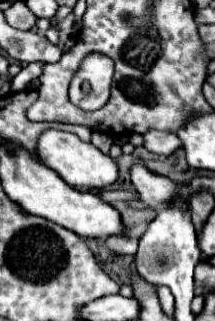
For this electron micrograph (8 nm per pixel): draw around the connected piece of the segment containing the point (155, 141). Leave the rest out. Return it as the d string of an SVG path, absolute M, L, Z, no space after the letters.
M148 131L144 139L146 139L144 147L156 155L172 155L182 145L176 133L164 133L164 131Z

